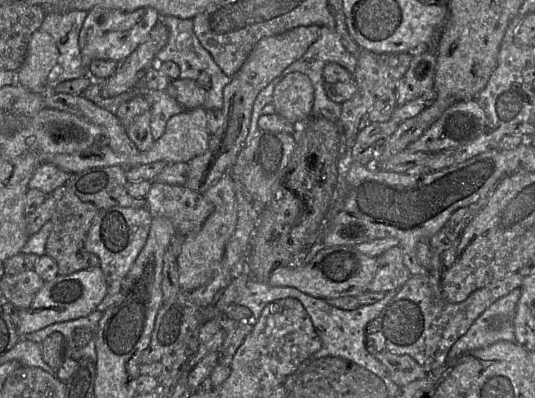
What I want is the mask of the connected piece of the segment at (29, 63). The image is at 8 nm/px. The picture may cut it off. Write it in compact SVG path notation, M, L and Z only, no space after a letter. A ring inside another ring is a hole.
M38 29L32 34L26 58L16 71L17 83L42 95L54 93L49 87L48 75L58 63L59 49L54 38Z

